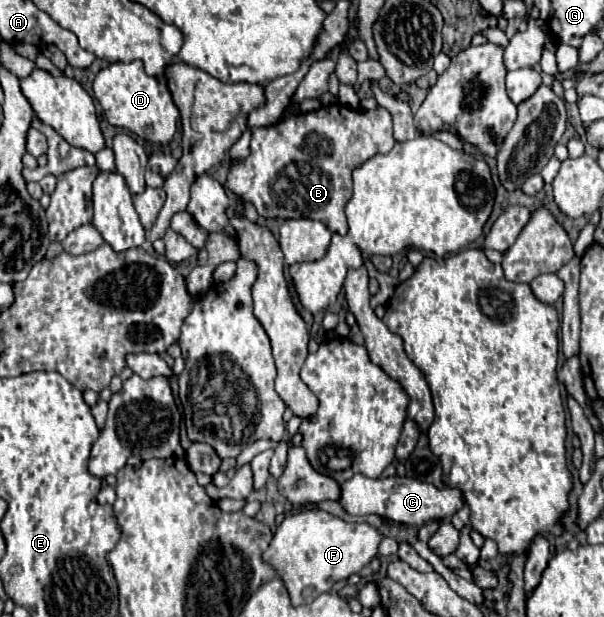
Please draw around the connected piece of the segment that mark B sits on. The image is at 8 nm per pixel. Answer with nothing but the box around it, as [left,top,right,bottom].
[225,103,395,235]

